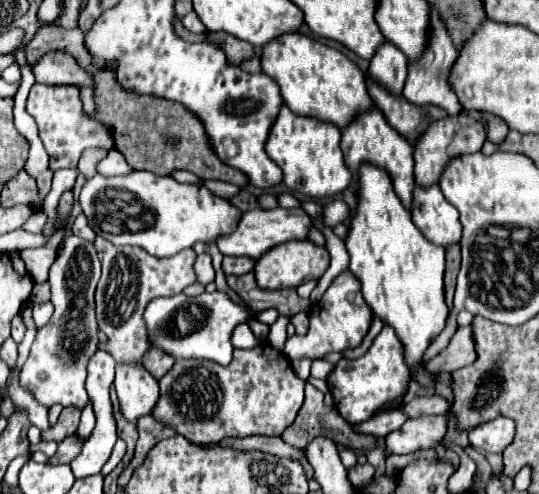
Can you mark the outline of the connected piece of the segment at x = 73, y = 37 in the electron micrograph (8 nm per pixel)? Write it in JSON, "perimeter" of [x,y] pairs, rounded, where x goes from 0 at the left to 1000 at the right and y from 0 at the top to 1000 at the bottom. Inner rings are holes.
{"perimeter":[[[102,47],[80,51],[65,67],[65,75],[50,87],[50,119],[58,132],[65,132],[76,111],[83,111],[87,103],[102,103],[102,99],[128,103],[158,140],[169,140],[169,119],[154,91],[150,59],[121,59]]]}

